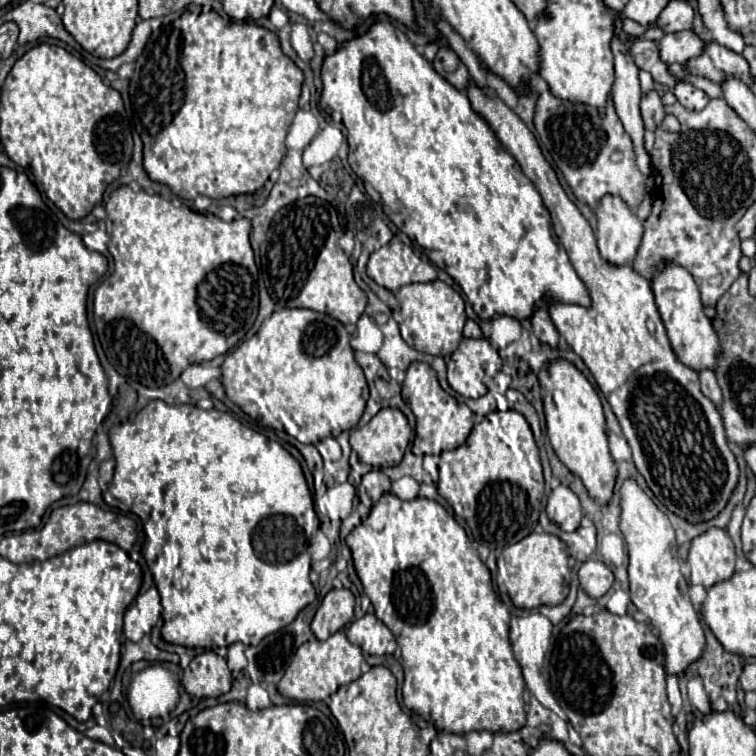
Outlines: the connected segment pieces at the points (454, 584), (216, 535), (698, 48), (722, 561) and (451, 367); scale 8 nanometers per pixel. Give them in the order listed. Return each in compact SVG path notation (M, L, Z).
M392 492L382 494L382 498L378 500L378 504L374 504L374 508L370 510L368 518L364 518L348 536L346 536L346 544L352 550L352 558L354 558L354 568L356 574L364 586L366 596L370 598L374 610L376 610L376 618L382 620L392 634L396 636L396 642L402 650L402 668L404 669L404 683L402 686L403 705L412 712L420 714L426 722L430 722L432 726L436 726L438 730L446 730L452 734L468 734L474 730L490 730L490 732L512 732L522 728L522 724L526 722L526 712L524 712L524 700L522 700L522 692L524 692L524 678L522 678L522 670L512 654L512 646L508 640L508 622L510 622L510 612L504 606L504 602L498 598L498 594L492 588L492 578L488 568L482 564L476 548L472 546L472 542L468 540L464 528L454 520L454 516L450 516L438 502L428 500L428 498L414 498L414 500L398 500L398 496L394 496Z
M152 400L133 420L113 427L109 432L109 440L116 458L116 470L108 490L116 498L118 508L122 512L134 514L142 522L144 536L146 536L142 544L142 555L150 566L150 572L160 595L162 618L164 618L161 636L166 642L188 646L188 648L210 648L210 650L222 648L222 646L228 648L234 642L254 646L254 644L260 644L264 636L274 634L284 626L292 624L300 614L300 610L306 608L316 598L314 586L308 578L311 558L306 548L312 532L319 529L320 522L314 510L313 495L308 490L302 468L298 468L300 464L278 442L272 442L264 434L242 426L226 412L198 410L196 406L190 406L190 404L176 406L176 404L166 404L162 400Z
M682 30L674 34L666 34L660 40L660 58L666 64L674 62L686 62L694 56L700 56L706 50L706 44L710 40L702 38L694 30Z
M712 528L690 544L690 582L712 588L722 580L730 580L736 572L734 544L726 530Z
M464 338L448 362L448 384L464 398L480 398L488 392L486 378L502 368L498 352L488 340Z

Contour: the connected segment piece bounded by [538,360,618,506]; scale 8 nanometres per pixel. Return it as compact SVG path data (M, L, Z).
M554 360L540 372L540 384L546 392L544 414L546 414L546 432L556 456L568 466L572 474L576 474L588 496L594 498L600 506L608 504L614 494L618 468L610 454L608 434L606 434L606 418L602 410L602 402L592 388L592 384L566 360Z

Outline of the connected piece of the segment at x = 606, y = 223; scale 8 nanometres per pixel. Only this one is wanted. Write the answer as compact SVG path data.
M606 194L598 208L598 250L604 260L610 264L626 264L630 262L642 240L642 222L630 212L628 204L620 196Z

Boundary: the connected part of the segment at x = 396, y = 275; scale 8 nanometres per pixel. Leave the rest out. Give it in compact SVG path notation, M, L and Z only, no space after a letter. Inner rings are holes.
M396 236L390 244L370 254L366 274L390 292L412 282L436 280L436 268L428 260L416 256L414 250L402 244Z

